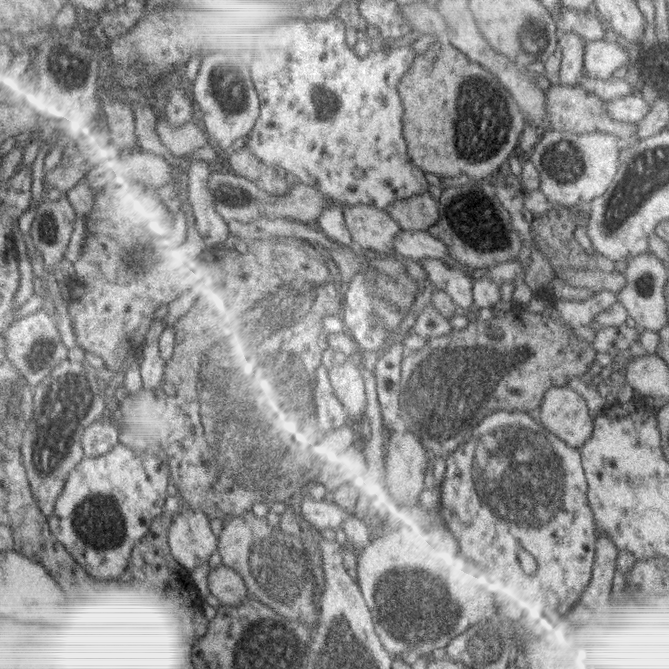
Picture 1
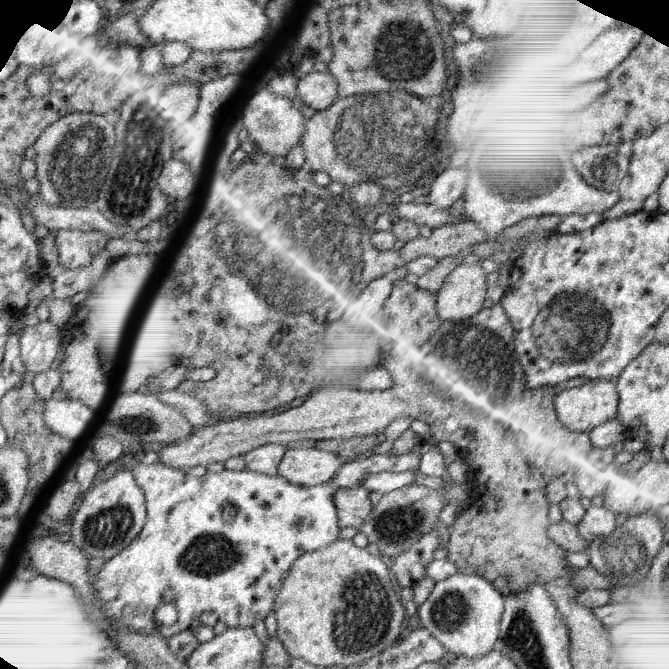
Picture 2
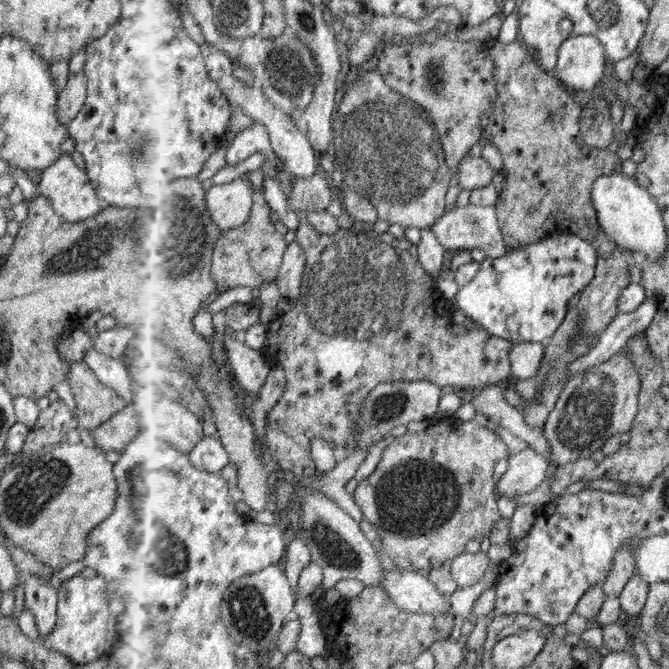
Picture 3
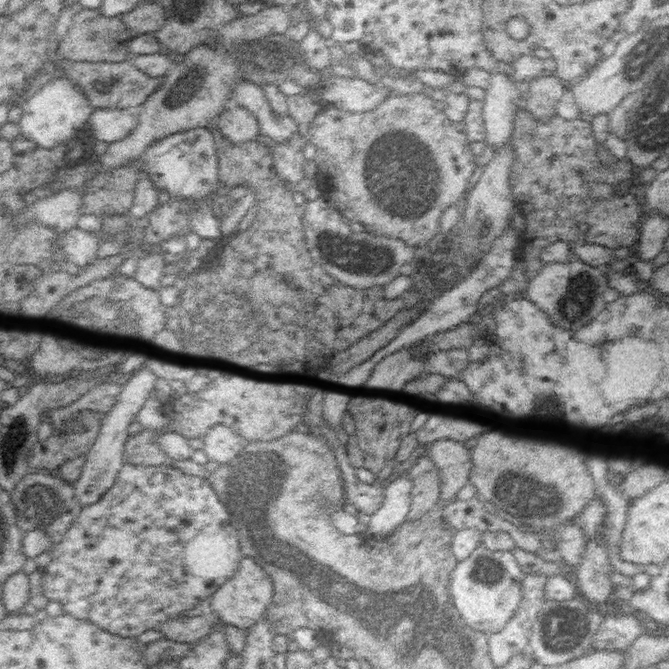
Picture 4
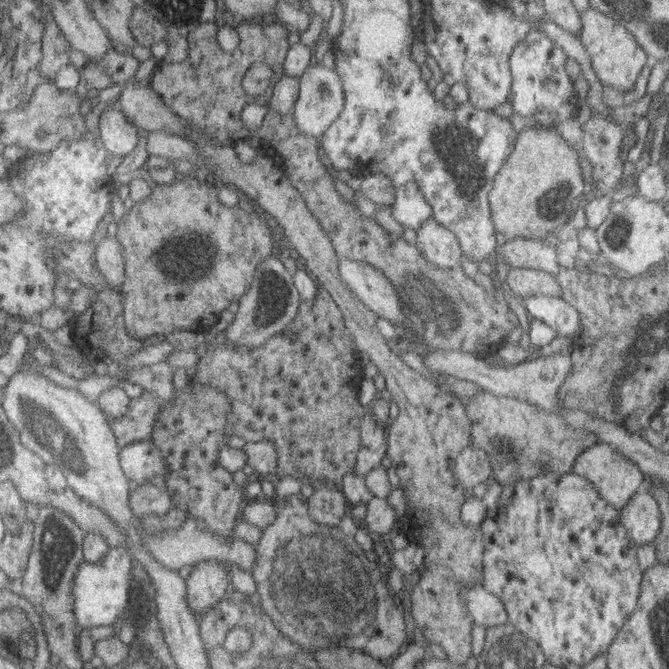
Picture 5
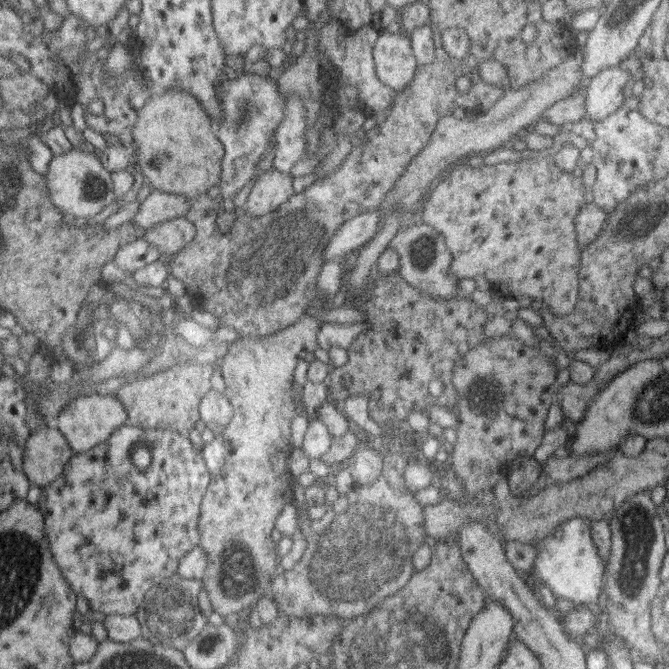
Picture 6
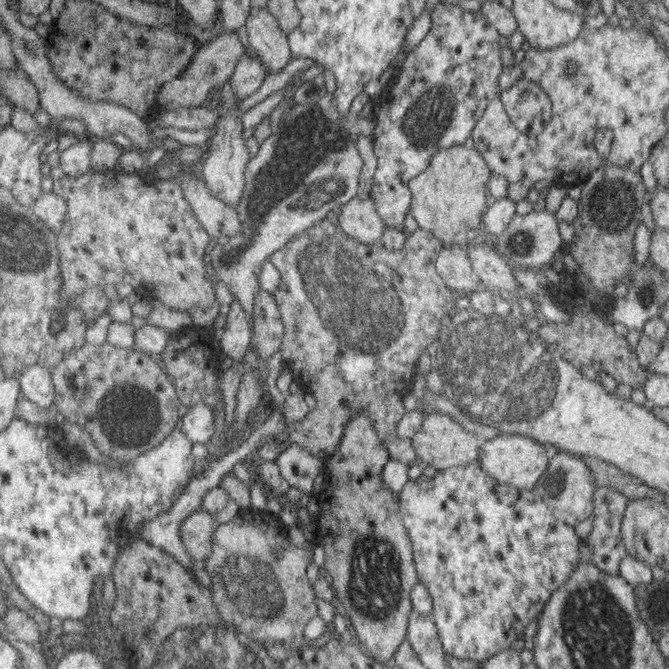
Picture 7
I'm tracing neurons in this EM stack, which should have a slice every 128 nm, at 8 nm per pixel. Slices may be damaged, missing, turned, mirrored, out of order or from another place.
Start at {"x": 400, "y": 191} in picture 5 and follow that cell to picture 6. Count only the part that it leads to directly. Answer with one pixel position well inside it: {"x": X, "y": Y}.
{"x": 289, "y": 136}

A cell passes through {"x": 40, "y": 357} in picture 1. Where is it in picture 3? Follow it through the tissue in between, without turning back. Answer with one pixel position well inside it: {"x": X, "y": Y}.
{"x": 524, "y": 470}

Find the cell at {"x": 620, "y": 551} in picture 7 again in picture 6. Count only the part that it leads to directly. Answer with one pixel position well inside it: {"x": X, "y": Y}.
{"x": 4, "y": 439}

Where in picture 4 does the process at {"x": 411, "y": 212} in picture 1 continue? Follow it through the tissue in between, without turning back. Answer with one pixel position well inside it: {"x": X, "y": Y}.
{"x": 453, "y": 462}

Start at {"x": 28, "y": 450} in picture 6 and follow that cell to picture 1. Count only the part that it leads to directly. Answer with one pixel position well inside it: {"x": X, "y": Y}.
{"x": 598, "y": 598}

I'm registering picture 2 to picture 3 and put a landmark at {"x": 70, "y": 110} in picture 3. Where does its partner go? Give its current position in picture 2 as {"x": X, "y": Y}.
{"x": 648, "y": 352}

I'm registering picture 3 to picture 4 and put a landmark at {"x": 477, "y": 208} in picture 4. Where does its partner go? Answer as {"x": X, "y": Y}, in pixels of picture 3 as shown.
{"x": 362, "y": 554}

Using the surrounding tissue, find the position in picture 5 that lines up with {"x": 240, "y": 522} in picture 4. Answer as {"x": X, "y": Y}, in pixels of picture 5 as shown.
{"x": 543, "y": 468}

